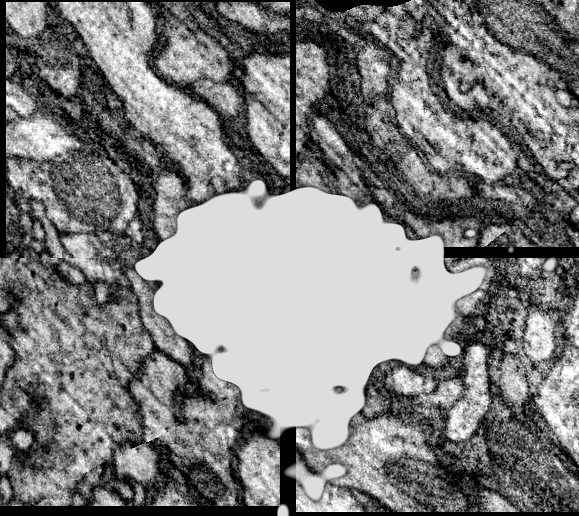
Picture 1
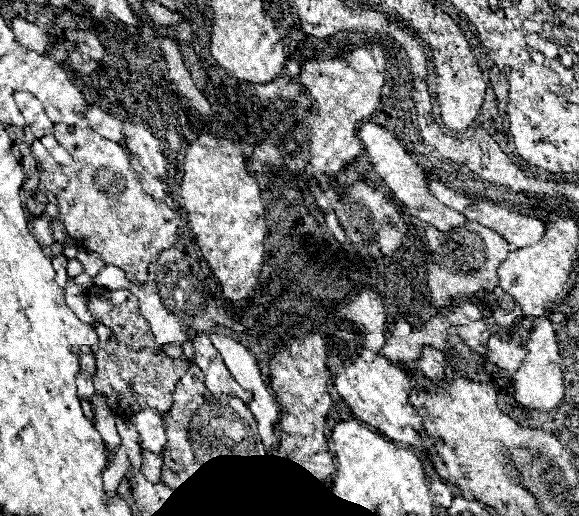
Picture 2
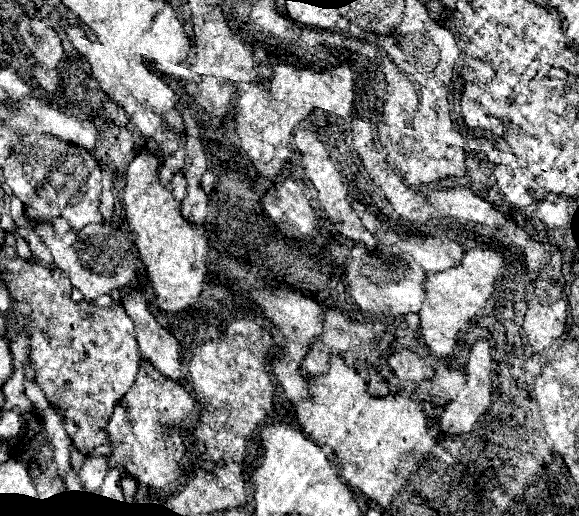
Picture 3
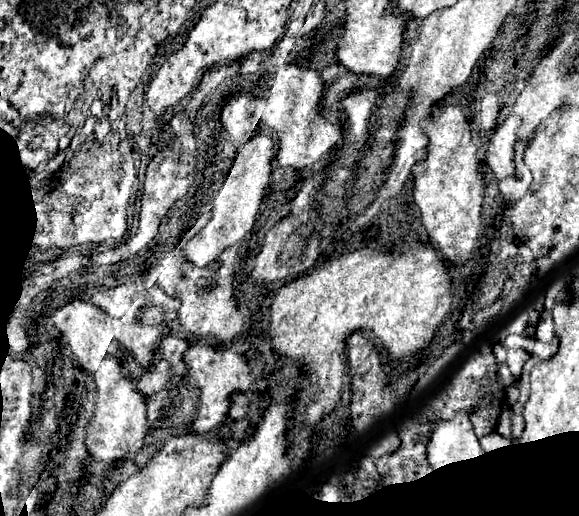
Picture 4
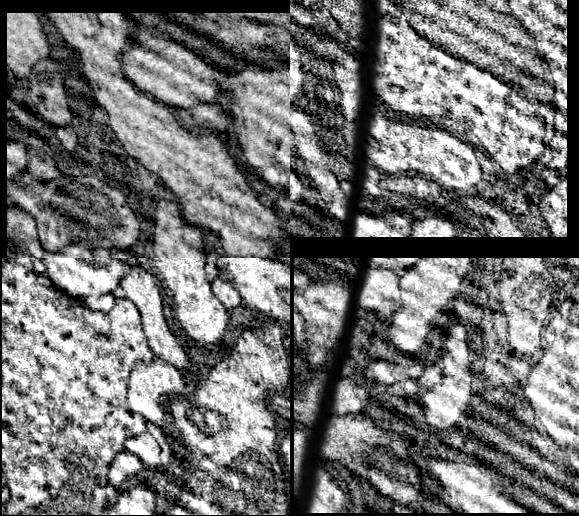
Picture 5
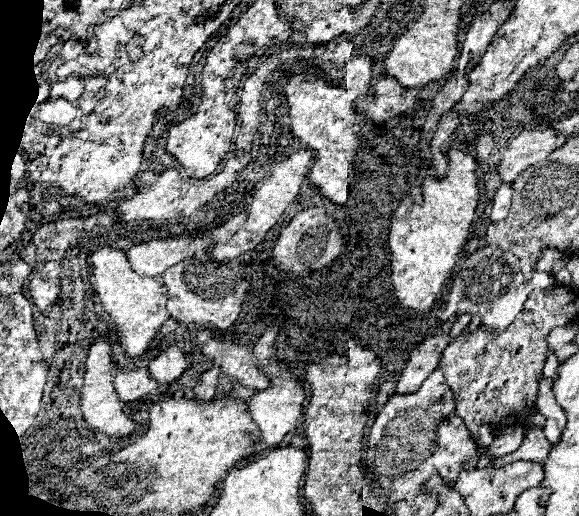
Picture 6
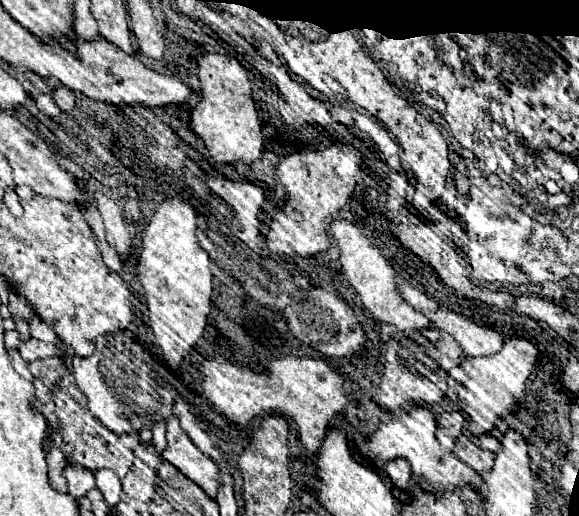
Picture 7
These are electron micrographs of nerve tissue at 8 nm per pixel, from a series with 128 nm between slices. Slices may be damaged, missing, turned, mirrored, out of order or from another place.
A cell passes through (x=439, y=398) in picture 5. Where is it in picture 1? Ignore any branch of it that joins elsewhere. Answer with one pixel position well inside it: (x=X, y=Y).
(x=461, y=421)

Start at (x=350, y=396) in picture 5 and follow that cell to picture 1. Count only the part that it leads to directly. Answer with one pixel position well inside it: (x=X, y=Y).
(x=374, y=404)

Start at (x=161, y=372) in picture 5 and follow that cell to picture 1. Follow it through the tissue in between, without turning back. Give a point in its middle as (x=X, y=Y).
(x=135, y=459)

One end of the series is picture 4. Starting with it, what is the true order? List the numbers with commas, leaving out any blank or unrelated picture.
4, 7, 2, 6, 3, 1, 5

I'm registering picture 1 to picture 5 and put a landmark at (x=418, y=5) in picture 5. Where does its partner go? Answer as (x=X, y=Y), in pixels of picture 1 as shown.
(x=479, y=7)

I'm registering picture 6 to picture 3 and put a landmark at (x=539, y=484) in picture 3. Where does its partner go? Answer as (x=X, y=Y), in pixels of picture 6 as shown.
(x=40, y=472)

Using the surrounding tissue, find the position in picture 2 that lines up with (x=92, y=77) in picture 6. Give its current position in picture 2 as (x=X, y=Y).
(x=564, y=46)

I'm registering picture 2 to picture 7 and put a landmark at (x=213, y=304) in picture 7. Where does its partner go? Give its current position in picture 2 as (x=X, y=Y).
(x=269, y=227)

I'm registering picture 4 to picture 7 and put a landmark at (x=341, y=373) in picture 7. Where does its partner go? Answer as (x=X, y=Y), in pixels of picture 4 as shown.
(x=295, y=289)

